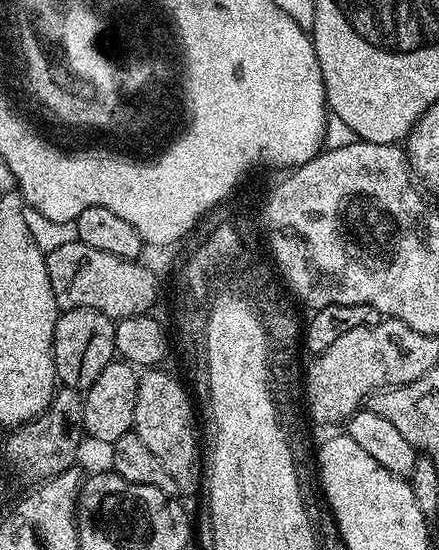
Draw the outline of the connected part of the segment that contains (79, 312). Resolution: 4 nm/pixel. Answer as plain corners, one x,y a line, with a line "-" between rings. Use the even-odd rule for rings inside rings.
74,308
57,317
52,337
54,368
61,387
86,392
116,357
116,322
94,308

